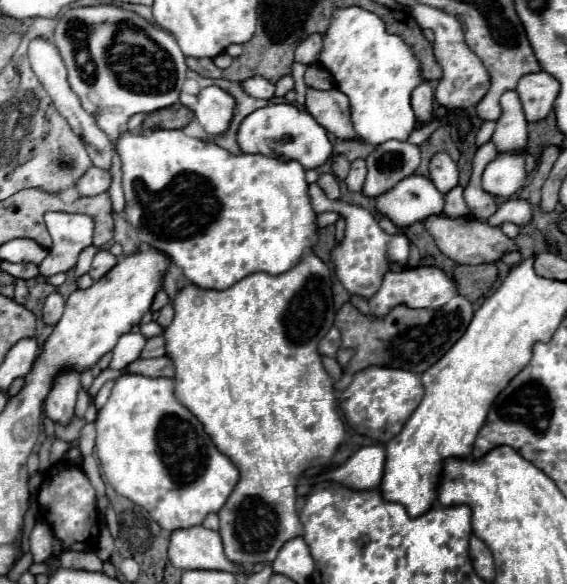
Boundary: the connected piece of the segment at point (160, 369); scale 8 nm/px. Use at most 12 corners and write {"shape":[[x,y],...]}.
{"shape":[[167,355],[137,359],[129,373],[147,377],[173,377],[175,369]]}

